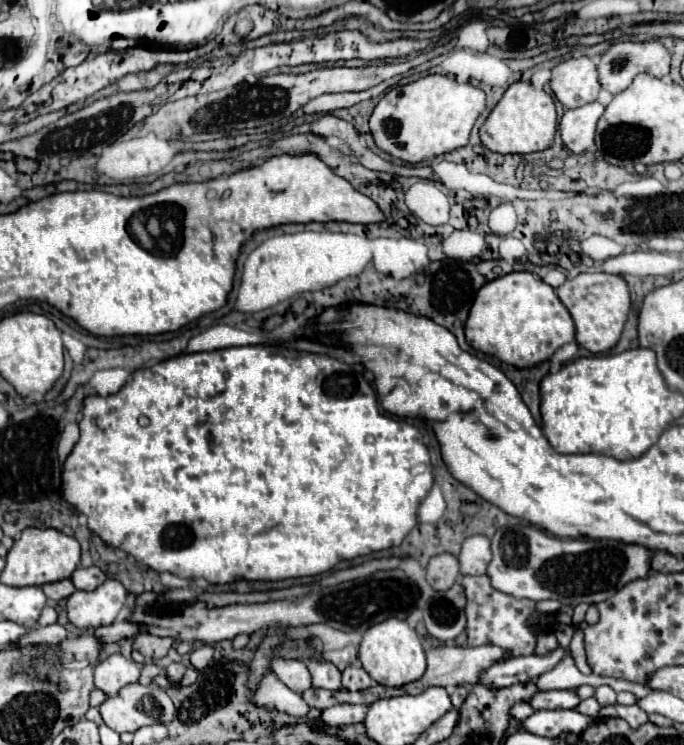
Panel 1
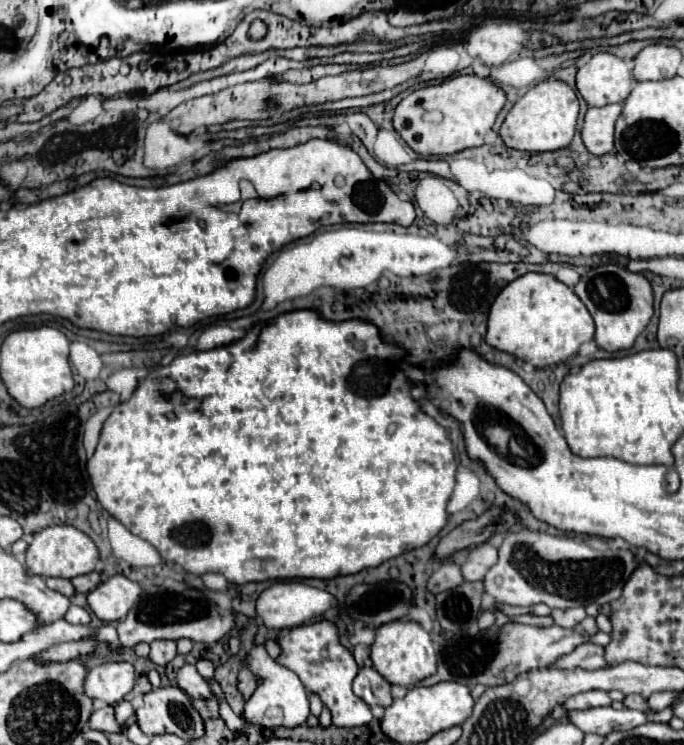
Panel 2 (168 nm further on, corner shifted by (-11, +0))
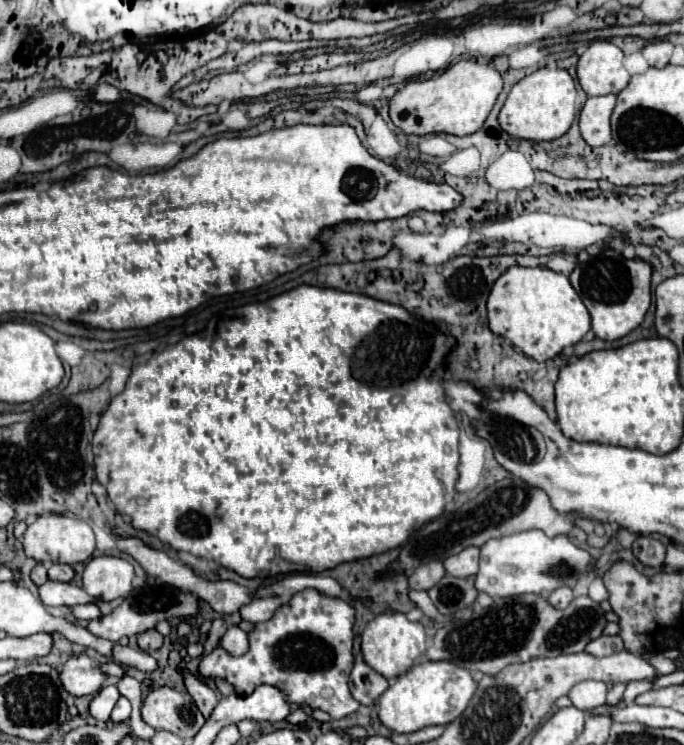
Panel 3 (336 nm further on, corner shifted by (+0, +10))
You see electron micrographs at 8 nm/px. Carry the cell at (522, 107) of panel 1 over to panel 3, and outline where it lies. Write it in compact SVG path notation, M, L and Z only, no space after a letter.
M538 68L530 76L522 78L510 90L500 114L498 124L504 132L524 140L556 140L568 132L576 116L576 84L562 68Z

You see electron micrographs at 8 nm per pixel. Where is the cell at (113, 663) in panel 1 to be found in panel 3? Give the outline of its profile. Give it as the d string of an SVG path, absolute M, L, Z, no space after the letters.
M78 654L62 666L60 680L72 696L84 696L98 694L102 690L106 674L100 670L100 664L94 658Z

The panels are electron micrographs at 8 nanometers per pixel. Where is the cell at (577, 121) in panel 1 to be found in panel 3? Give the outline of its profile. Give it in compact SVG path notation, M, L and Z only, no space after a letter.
M614 94L596 96L596 98L586 100L586 104L580 112L580 120L578 120L582 138L586 140L586 144L602 146L612 140L610 114L614 110L614 104L616 104Z

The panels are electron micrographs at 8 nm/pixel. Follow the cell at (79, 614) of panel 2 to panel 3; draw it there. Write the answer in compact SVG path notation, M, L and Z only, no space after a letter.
M90 602L90 604L80 604L80 606L72 606L72 608L70 608L70 614L76 616L76 618L86 618L86 620L94 620L94 618L102 616L100 610L98 610L98 606L96 606L94 602Z

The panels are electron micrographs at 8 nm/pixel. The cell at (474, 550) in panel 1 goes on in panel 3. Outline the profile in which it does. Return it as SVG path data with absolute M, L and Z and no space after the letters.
M468 546L460 554L454 554L452 558L446 558L444 568L450 576L468 578L468 576L478 572L478 556L480 556L480 548Z

